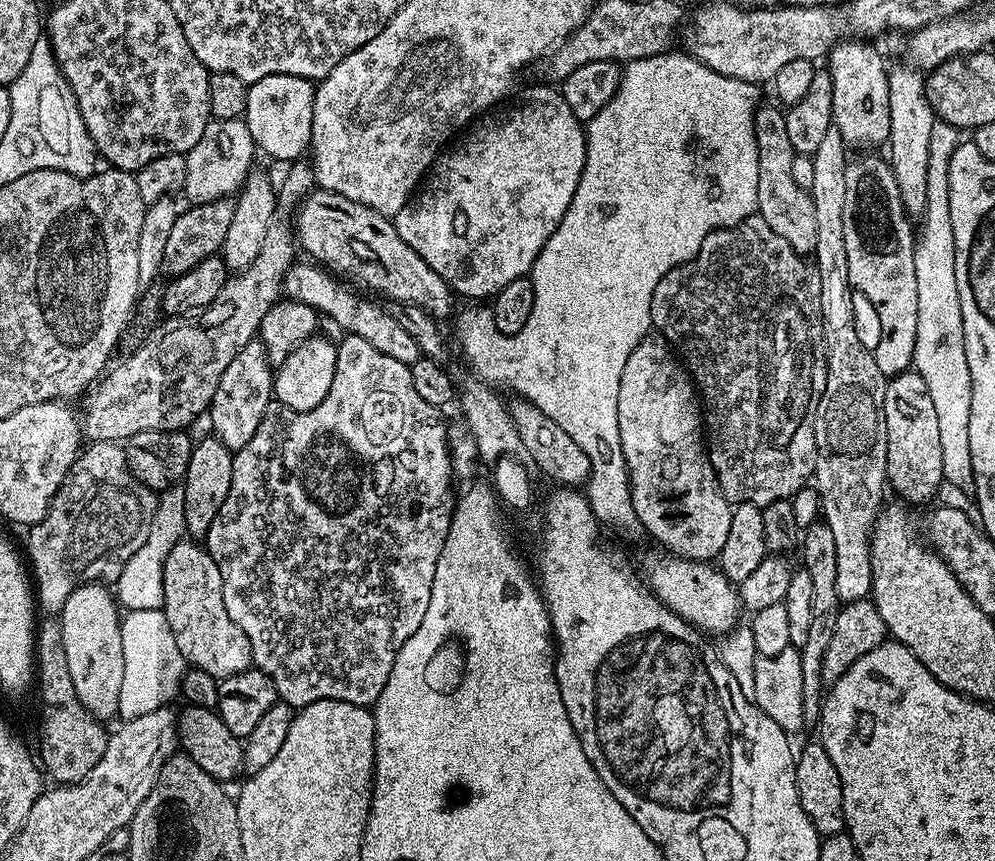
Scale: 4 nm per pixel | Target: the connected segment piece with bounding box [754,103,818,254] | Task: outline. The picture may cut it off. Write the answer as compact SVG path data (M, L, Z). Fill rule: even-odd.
M775 103L766 104L757 107L754 118L754 136L758 142L758 216L768 223L774 234L786 238L796 252L808 254L816 247L818 230L818 222L814 222L814 202L810 193L794 182L792 160L798 153L790 146L784 112Z

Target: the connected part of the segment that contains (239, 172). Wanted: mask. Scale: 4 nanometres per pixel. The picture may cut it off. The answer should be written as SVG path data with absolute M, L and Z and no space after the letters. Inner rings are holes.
M209 119L198 146L186 153L186 182L182 189L183 195L188 195L192 204L205 204L223 196L239 193L242 183L254 168L252 155L257 155L257 152L248 125L243 119Z

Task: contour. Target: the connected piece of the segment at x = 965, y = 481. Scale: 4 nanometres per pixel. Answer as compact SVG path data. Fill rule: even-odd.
M937 119L930 138L930 162L926 170L926 202L928 209L924 211L922 223L924 233L919 233L914 254L914 278L918 278L918 334L914 342L914 371L926 382L926 390L930 390L930 399L934 401L934 411L938 417L938 434L942 438L942 466L944 479L953 484L960 492L975 493L976 482L972 474L970 462L970 398L972 383L970 382L970 366L966 362L966 342L962 326L962 302L958 298L958 278L954 278L954 226L950 226L950 158L954 150L962 143L961 129Z

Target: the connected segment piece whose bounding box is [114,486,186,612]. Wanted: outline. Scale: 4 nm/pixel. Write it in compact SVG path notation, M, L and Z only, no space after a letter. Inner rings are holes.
M177 486L165 488L159 493L158 503L154 510L154 518L150 526L150 534L137 552L126 562L122 574L114 582L114 595L121 609L161 610L164 607L164 583L162 574L166 566L166 558L174 546L185 539L184 523L186 522L186 506L184 505L184 489Z

